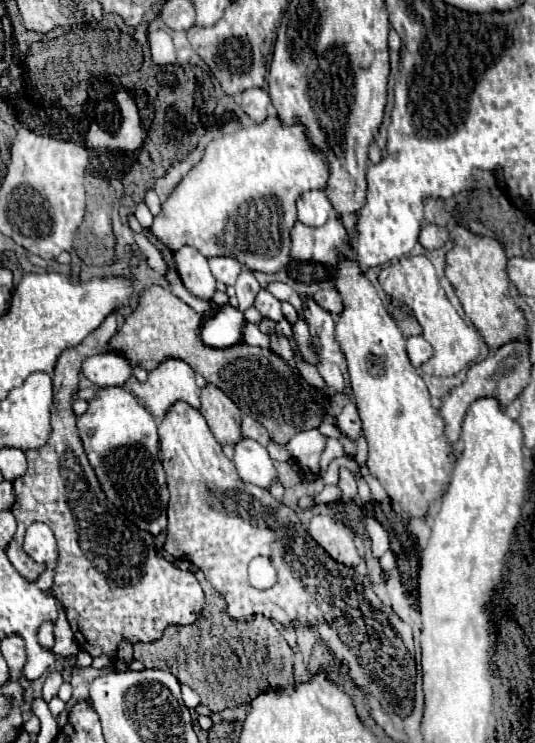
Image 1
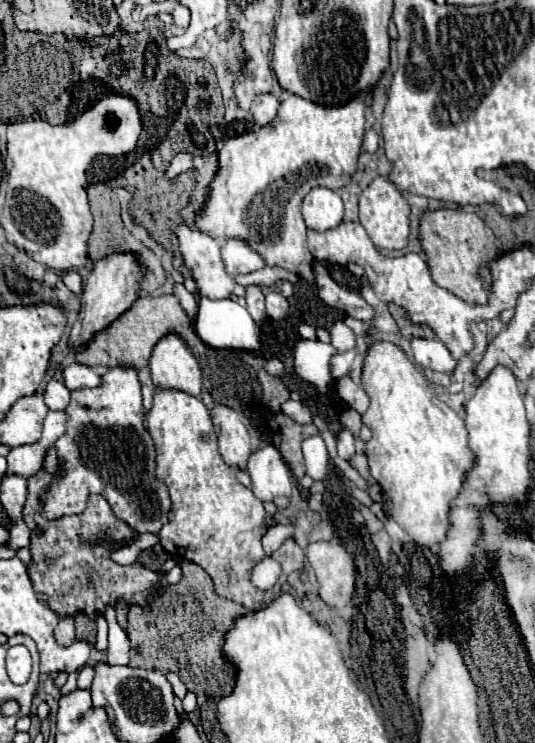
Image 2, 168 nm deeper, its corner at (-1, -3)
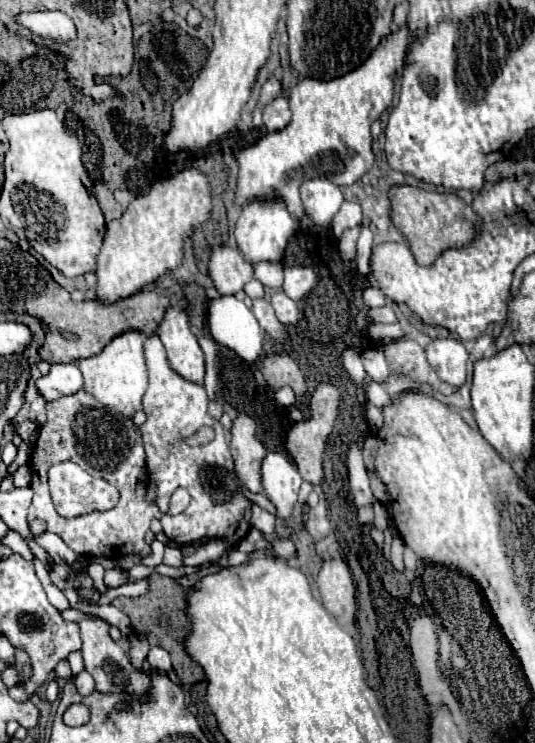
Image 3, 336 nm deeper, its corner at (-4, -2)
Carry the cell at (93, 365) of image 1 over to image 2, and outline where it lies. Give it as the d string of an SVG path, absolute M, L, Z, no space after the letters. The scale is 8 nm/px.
M74 361L64 369L64 383L68 389L82 389L82 387L98 387L102 385L102 375L100 371L94 371L88 365L82 365Z

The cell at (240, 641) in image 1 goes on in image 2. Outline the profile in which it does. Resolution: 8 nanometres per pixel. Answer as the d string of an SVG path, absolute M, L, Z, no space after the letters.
M184 561L182 579L176 585L168 585L168 589L158 595L148 609L142 611L138 605L130 607L130 667L146 665L164 673L176 673L178 667L178 677L198 699L226 697L236 685L236 665L226 659L222 647L234 621L244 615L248 615L248 611L240 603L228 601L214 591L208 573L200 565Z

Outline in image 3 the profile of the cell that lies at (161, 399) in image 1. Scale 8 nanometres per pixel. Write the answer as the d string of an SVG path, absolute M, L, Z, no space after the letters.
M185 298L165 310L165 316L157 326L157 334L167 350L173 370L185 376L187 380L197 380L197 384L203 384L205 376L203 350L199 348L197 338L191 332Z

